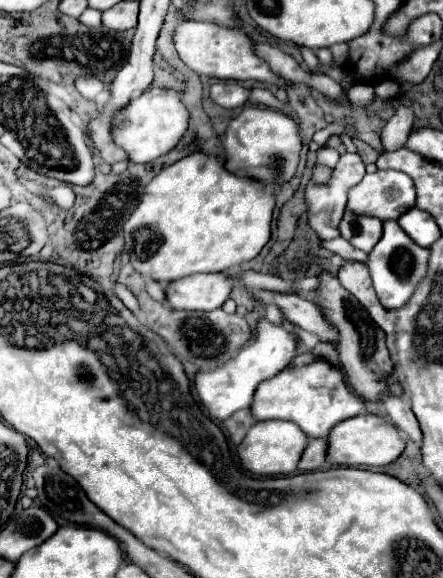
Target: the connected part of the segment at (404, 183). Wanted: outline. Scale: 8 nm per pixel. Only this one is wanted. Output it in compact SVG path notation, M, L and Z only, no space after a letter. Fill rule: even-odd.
M378 170L366 174L360 184L348 192L348 208L380 220L398 220L416 204L416 190L410 176L396 170Z

